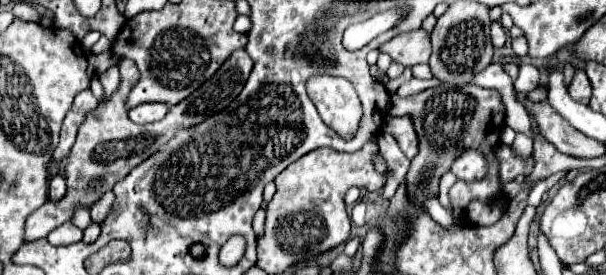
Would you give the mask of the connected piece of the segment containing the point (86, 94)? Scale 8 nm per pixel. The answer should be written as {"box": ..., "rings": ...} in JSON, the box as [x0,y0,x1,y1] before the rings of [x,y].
{"box":[53,89,97,163],"rings":[[[87,89],[87,91],[81,91],[75,101],[73,101],[73,107],[71,111],[67,113],[65,121],[63,121],[63,127],[61,127],[61,141],[57,145],[57,149],[53,151],[53,163],[59,163],[63,157],[69,155],[73,143],[75,143],[75,135],[77,135],[77,127],[79,123],[85,119],[87,113],[91,113],[93,109],[97,107],[97,99],[93,97],[93,93]]]}

